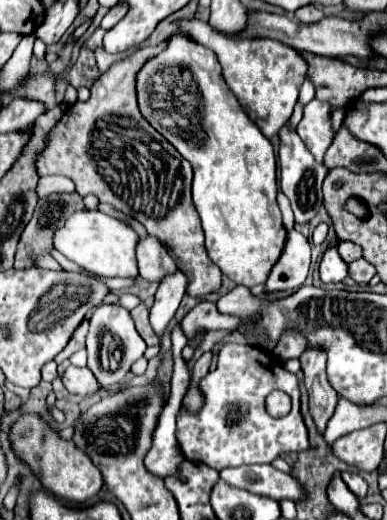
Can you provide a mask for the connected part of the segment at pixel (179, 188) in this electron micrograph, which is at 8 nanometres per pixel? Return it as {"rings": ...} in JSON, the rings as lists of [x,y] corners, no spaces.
{"rings":[[[167,41],[155,47],[139,47],[101,73],[91,85],[89,101],[67,107],[61,121],[49,131],[45,149],[35,159],[35,169],[39,177],[65,175],[75,183],[81,197],[93,193],[101,203],[109,203],[137,219],[147,233],[155,235],[165,245],[177,261],[177,267],[189,277],[187,293],[191,297],[203,297],[219,289],[221,269],[205,251],[203,229],[191,201],[191,165],[145,121],[137,107],[137,73],[145,61],[163,53],[165,47]]]}

